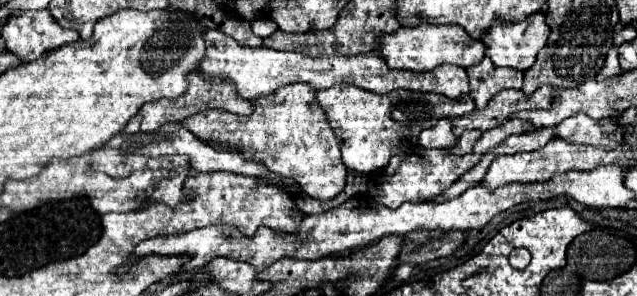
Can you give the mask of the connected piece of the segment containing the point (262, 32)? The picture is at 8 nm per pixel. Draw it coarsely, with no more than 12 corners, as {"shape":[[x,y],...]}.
{"shape":[[269,17],[255,19],[255,35],[269,37],[277,25]]}

